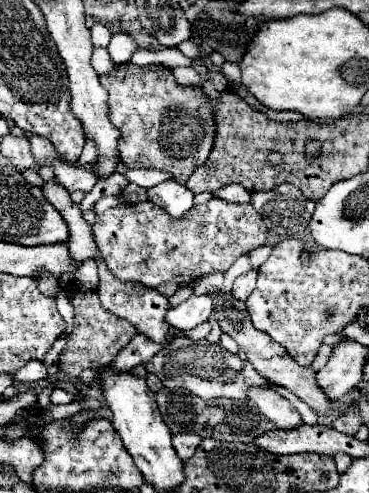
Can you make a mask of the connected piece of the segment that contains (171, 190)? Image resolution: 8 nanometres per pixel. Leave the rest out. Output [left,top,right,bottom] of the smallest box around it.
[147,181,193,217]

